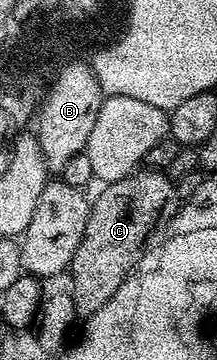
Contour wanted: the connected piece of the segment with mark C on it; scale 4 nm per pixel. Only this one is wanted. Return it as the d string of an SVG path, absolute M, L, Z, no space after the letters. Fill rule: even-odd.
M145 168L129 177L105 184L96 201L94 197L88 210L82 243L78 243L78 251L74 251L70 266L70 296L81 318L87 319L90 314L96 313L98 307L102 307L102 303L106 303L118 287L122 287L138 263L148 238L161 224L165 214L177 208L176 187L177 182L167 172Z

